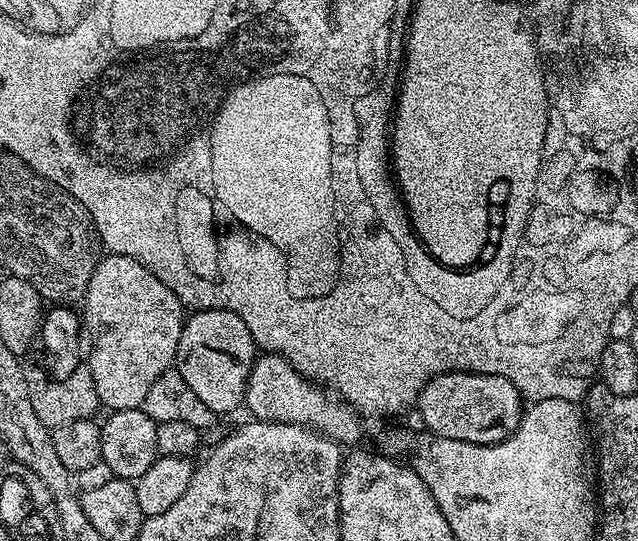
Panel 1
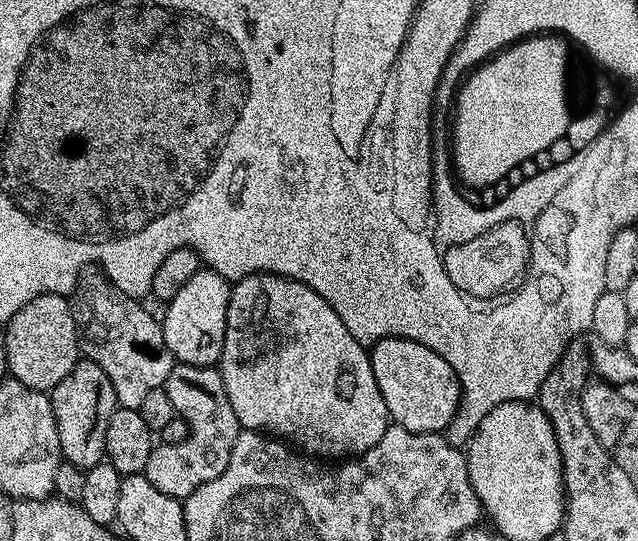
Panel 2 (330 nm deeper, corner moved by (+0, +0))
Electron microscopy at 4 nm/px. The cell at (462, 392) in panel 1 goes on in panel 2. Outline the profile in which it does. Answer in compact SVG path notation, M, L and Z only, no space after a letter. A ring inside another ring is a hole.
M387 336L371 345L370 355L374 382L378 382L378 390L382 390L382 398L386 402L389 417L399 427L411 432L443 433L447 430L460 405L460 383L454 370L450 370L450 362L446 362L446 358L434 354L434 350L430 350L418 342L397 336Z

